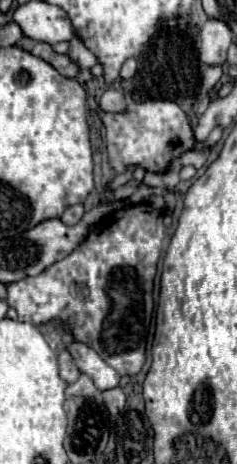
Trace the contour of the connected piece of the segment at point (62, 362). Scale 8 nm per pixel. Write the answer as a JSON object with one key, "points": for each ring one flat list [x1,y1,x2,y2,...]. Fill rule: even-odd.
{"points":[[61,351,61,353,59,353,59,375,61,375,61,379,67,381,67,383,75,383,75,381,79,379,79,375,81,375,79,369,75,367,71,355,69,355,67,351]]}

